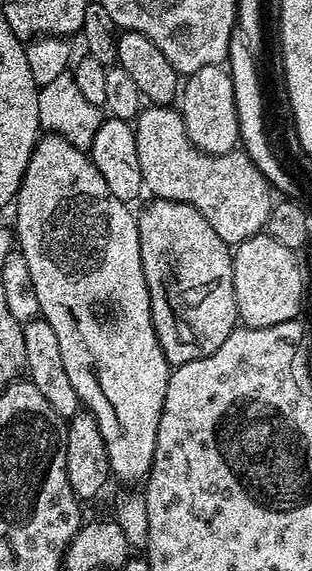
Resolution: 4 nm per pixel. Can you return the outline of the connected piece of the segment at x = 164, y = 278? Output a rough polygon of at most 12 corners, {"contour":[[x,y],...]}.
{"contour":[[187,203],[137,212],[174,367],[239,326],[231,244]]}

